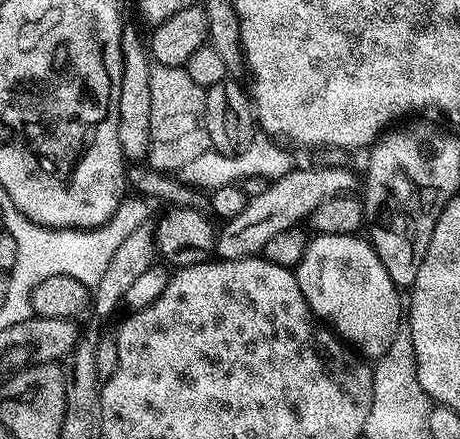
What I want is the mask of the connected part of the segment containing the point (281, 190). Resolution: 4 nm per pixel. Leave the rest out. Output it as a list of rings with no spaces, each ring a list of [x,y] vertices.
[[[315,166],[312,170],[290,169],[279,179],[264,185],[260,194],[252,193],[247,199],[245,208],[237,216],[226,219],[218,227],[215,239],[215,254],[224,262],[253,258],[262,255],[265,244],[270,238],[285,232],[285,228],[299,226],[315,211],[317,204],[330,198],[346,195],[355,186],[355,178],[339,166]]]

